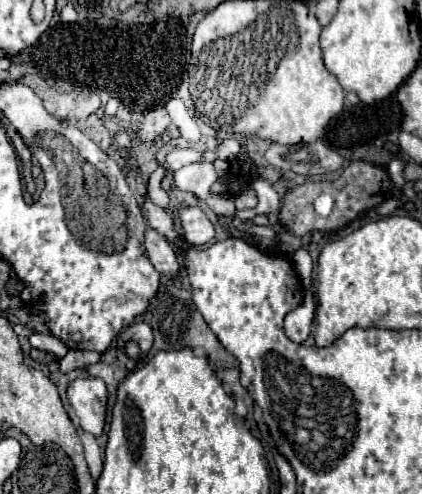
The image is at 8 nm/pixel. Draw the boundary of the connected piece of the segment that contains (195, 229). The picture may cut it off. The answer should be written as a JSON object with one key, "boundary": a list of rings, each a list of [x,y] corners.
{"boundary":[[[182,203],[178,207],[178,221],[188,245],[206,245],[214,237],[214,225],[200,207],[190,207]]]}

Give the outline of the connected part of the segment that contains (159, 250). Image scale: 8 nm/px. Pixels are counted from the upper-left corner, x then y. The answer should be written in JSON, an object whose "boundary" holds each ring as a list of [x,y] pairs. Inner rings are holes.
{"boundary":[[[148,229],[146,239],[144,239],[144,247],[146,247],[146,253],[148,253],[152,265],[156,267],[156,271],[162,277],[174,279],[174,281],[180,277],[180,263],[176,259],[174,249],[166,241],[166,237],[158,235],[158,231],[154,231],[154,229]]]}

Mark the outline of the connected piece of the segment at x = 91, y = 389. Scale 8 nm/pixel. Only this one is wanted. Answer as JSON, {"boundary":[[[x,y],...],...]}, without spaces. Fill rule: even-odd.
{"boundary":[[[98,377],[76,379],[68,385],[68,401],[80,421],[80,427],[92,435],[102,435],[106,425],[108,389]]]}

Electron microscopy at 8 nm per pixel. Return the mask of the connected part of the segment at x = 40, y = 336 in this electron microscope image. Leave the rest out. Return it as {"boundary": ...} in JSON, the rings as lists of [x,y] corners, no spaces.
{"boundary":[[[32,331],[30,335],[30,345],[40,349],[40,351],[48,351],[48,353],[54,353],[58,359],[62,359],[66,353],[68,353],[68,347],[56,339],[54,335],[48,335],[48,333],[38,333],[38,331]]]}

